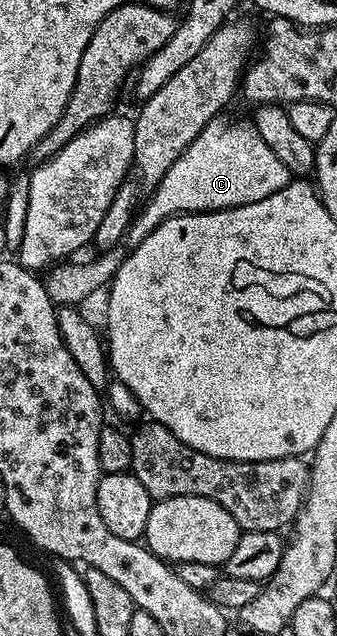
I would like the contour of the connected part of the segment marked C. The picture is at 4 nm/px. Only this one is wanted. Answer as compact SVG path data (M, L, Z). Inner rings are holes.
M223 115L214 117L201 135L189 143L181 159L165 171L165 179L161 179L159 186L150 190L148 197L151 198L148 201L146 198L145 204L131 218L131 225L123 236L124 246L140 245L162 221L170 217L181 213L212 213L218 209L257 203L257 199L269 199L269 195L281 191L292 180L285 163L269 151L254 124L226 121L225 118Z

